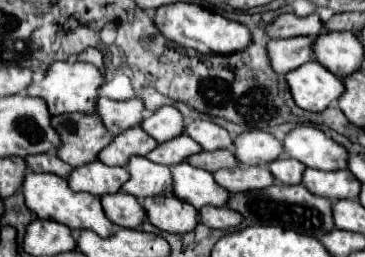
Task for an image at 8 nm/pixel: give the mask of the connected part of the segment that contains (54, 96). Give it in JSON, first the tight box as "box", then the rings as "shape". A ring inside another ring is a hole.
{"box":[28,62,104,114],"shape":[[[56,62],[50,66],[48,74],[44,78],[36,78],[28,86],[28,94],[46,100],[48,108],[52,114],[72,114],[72,112],[82,112],[82,114],[92,114],[96,112],[96,100],[98,100],[98,88],[104,84],[102,72],[86,62]]]}

